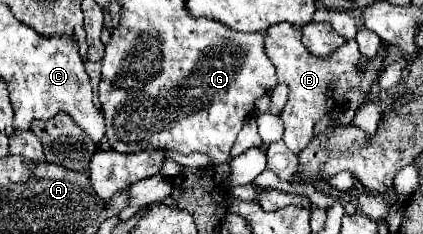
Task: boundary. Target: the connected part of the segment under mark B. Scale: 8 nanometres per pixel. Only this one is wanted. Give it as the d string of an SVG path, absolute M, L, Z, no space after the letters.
M275 24L275 28L267 28L265 52L277 68L277 80L287 84L289 88L289 100L281 112L281 120L285 124L283 142L291 152L298 154L311 142L315 124L323 116L327 116L335 106L345 106L345 92L359 88L369 100L371 88L383 70L383 60L387 58L387 44L383 42L379 46L379 52L373 60L365 58L357 50L355 40L349 40L345 46L337 48L327 58L321 58L307 52L307 48L301 42L301 28L295 28L291 24Z

